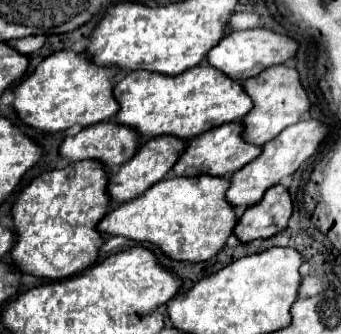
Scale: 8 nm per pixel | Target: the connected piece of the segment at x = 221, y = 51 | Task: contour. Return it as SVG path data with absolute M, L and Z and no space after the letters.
M264 28L234 30L234 32L228 32L226 36L222 36L222 40L206 54L206 62L212 68L218 68L220 72L224 72L226 76L232 76L232 80L246 80L246 78L260 74L260 70L266 70L268 66L284 64L286 60L290 60L296 54L296 48L298 48L298 44L292 38L274 34Z

